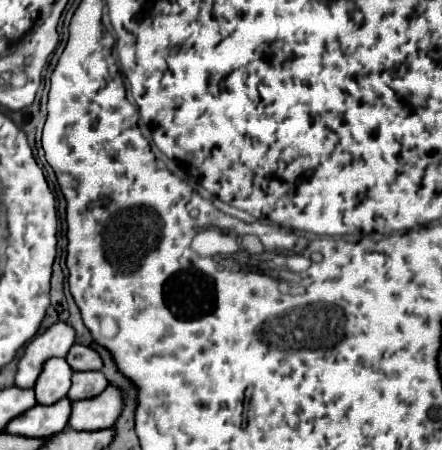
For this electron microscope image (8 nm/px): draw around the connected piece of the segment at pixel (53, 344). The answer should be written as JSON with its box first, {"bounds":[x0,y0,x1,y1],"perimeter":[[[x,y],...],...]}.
{"bounds":[16,320,76,388],"perimeter":[[[56,320],[42,334],[36,334],[18,360],[16,386],[32,388],[42,372],[42,364],[52,356],[66,356],[74,344],[74,336],[76,332],[66,320]]]}

